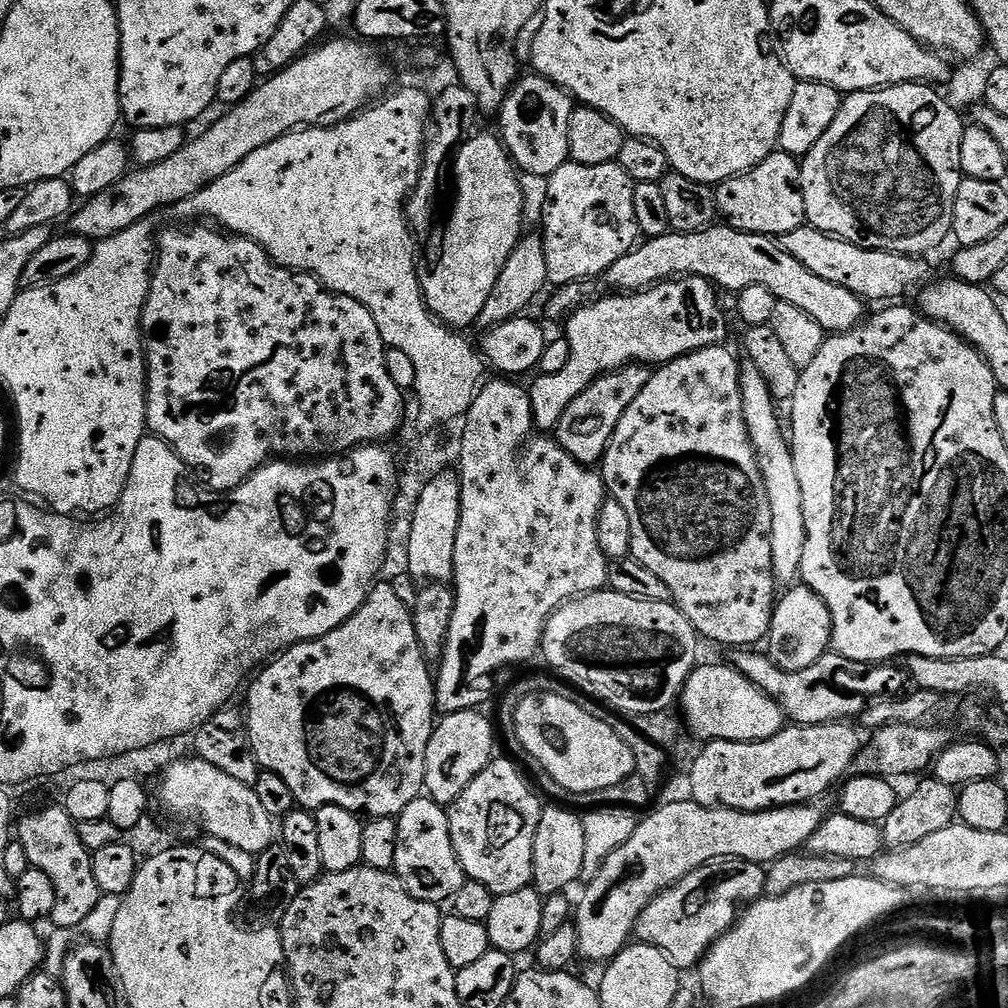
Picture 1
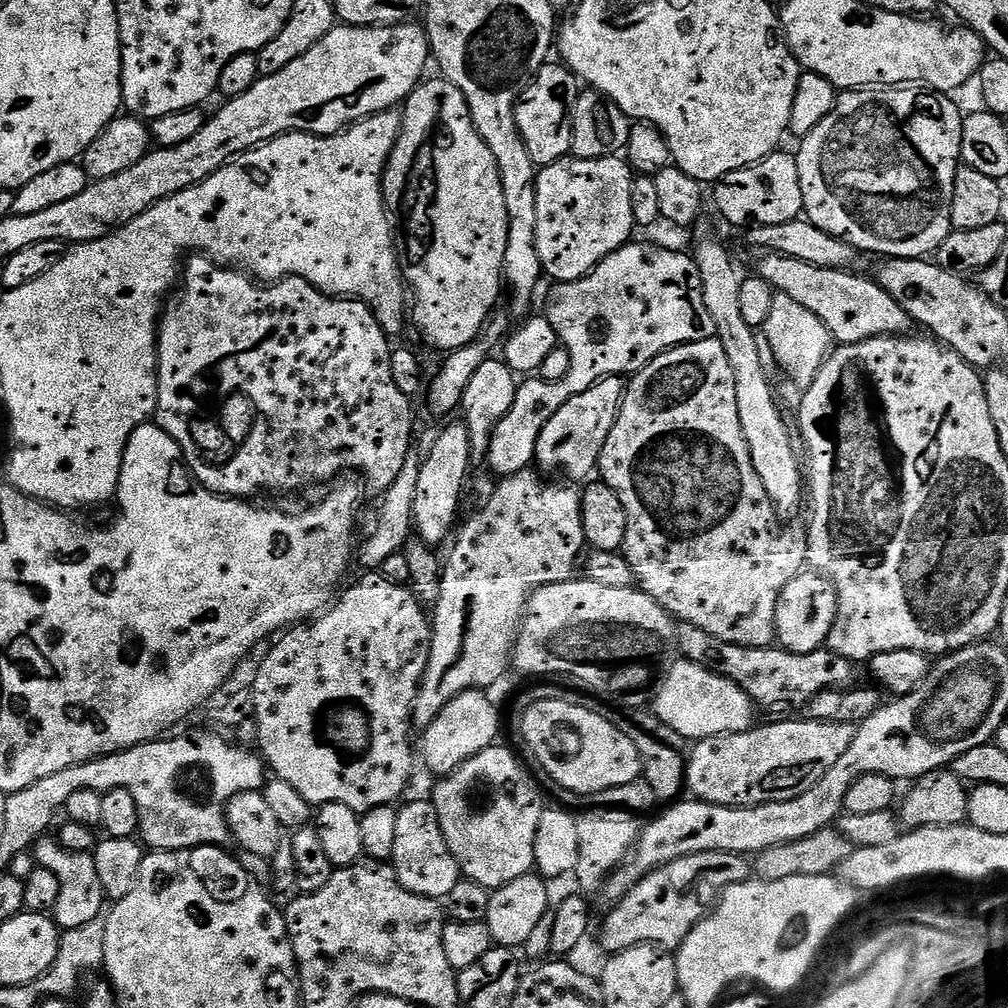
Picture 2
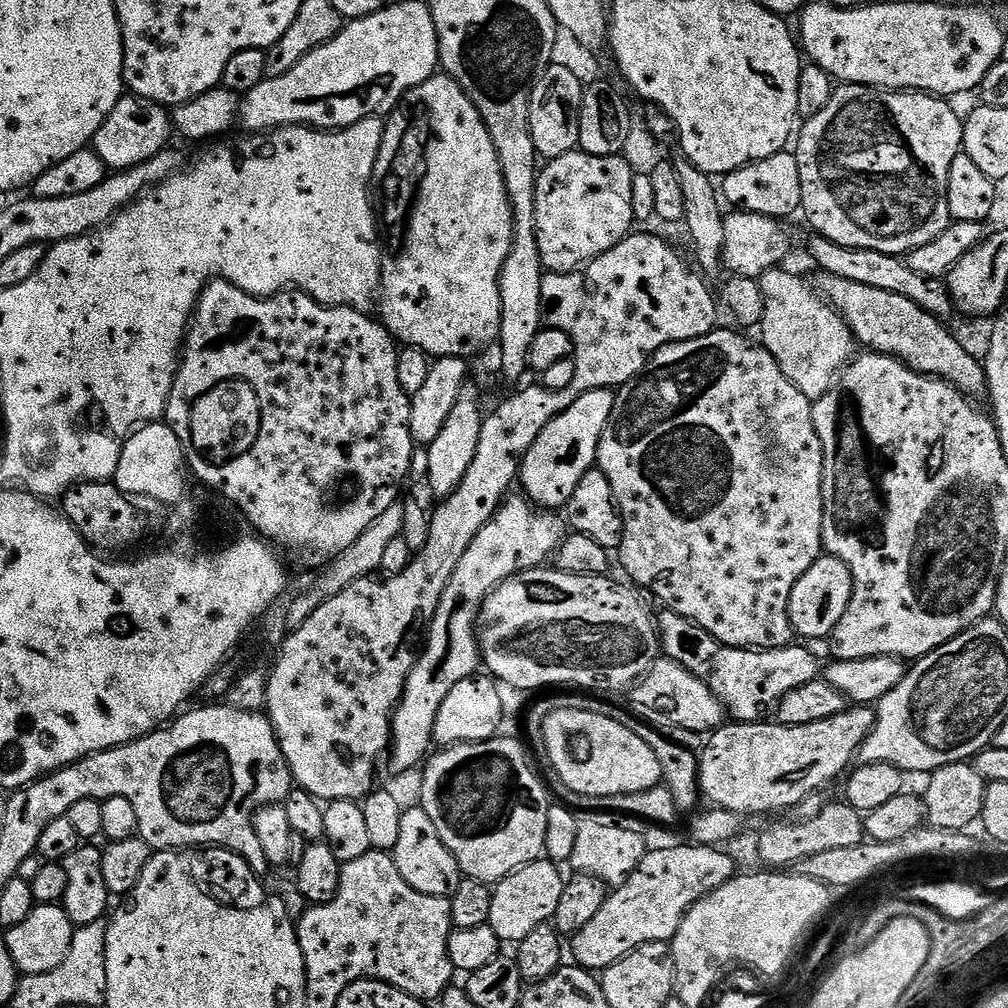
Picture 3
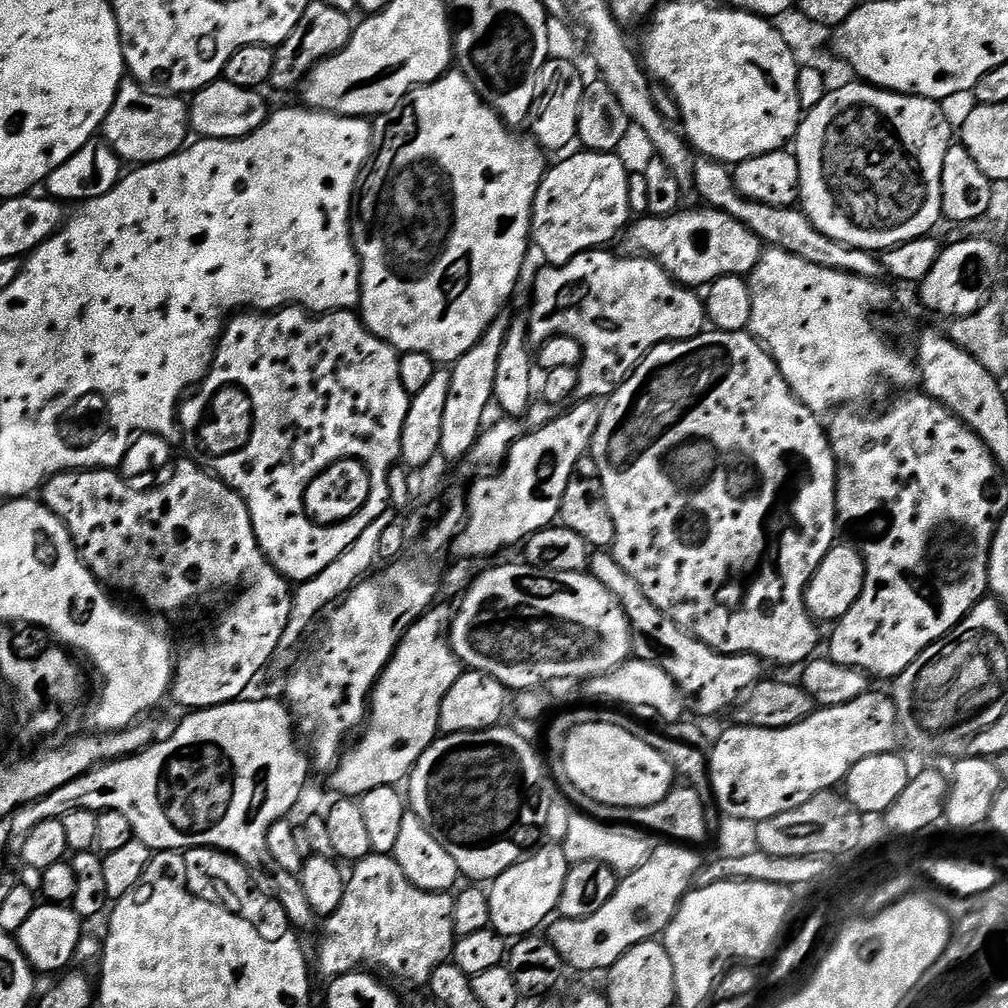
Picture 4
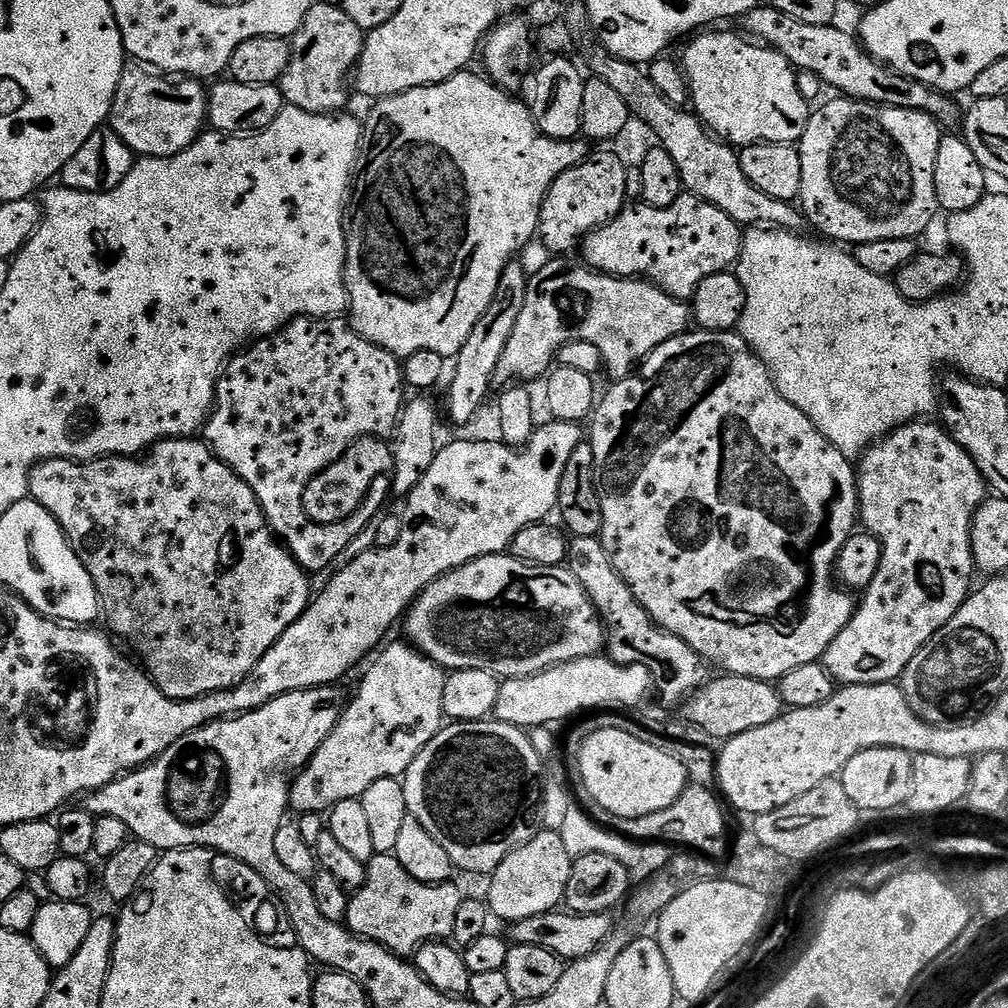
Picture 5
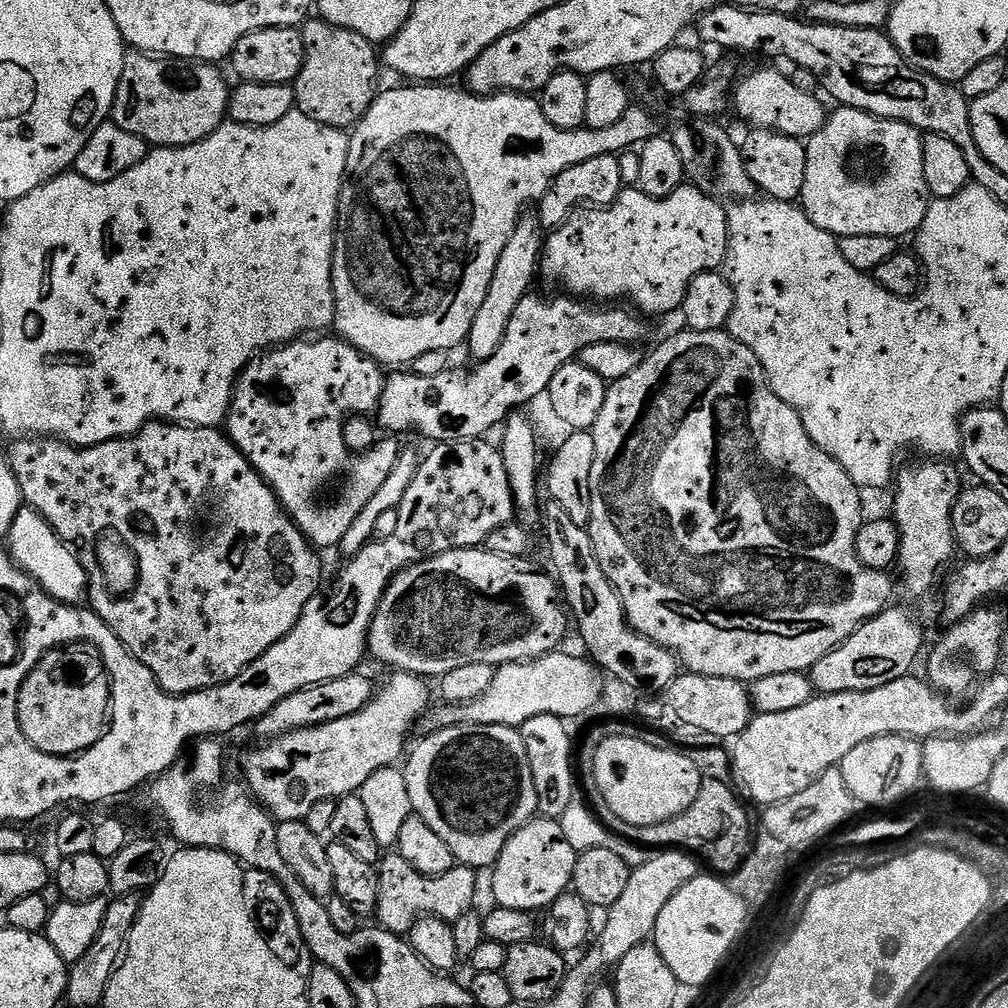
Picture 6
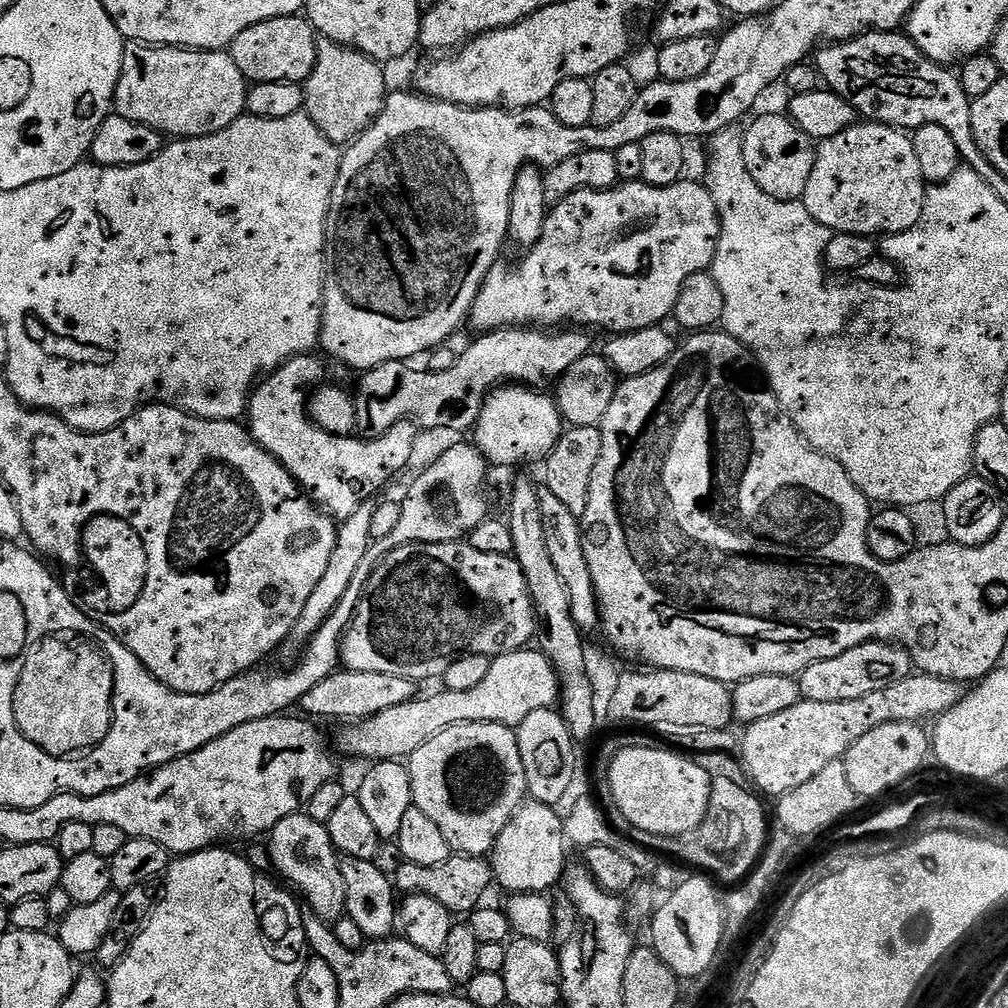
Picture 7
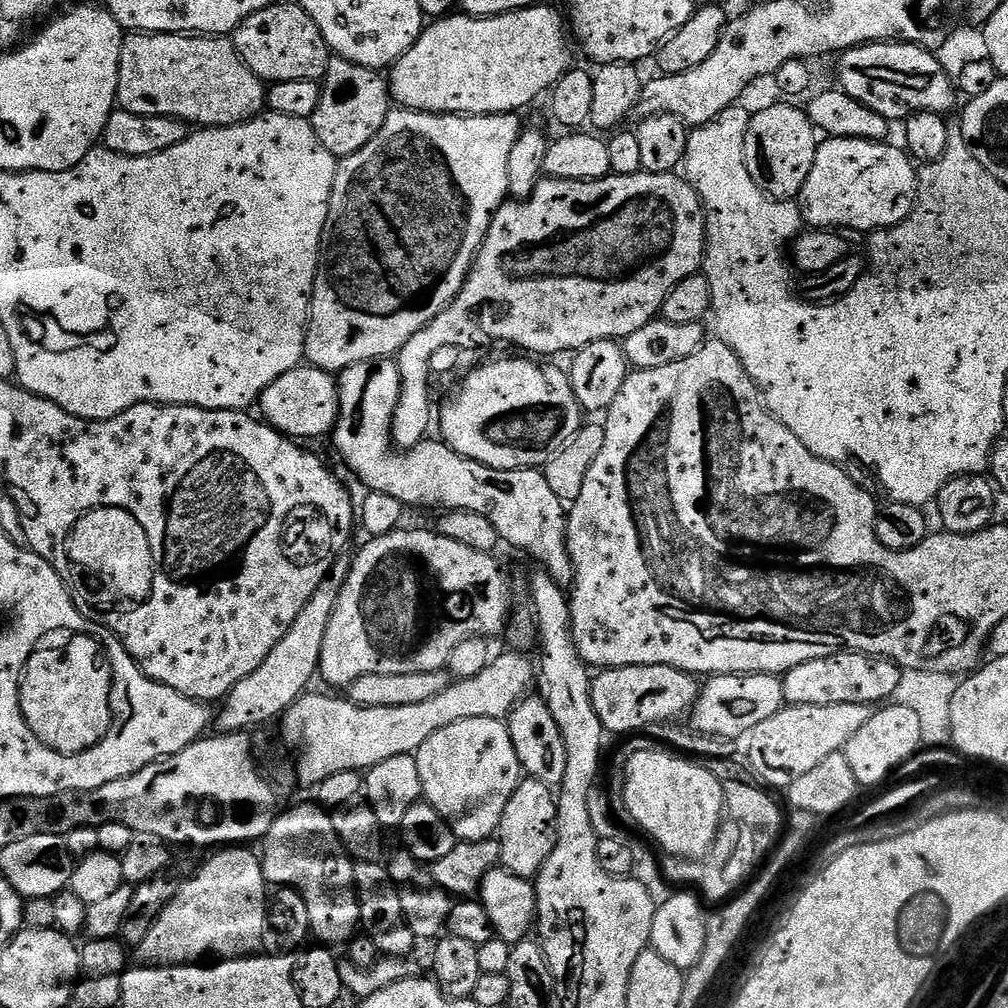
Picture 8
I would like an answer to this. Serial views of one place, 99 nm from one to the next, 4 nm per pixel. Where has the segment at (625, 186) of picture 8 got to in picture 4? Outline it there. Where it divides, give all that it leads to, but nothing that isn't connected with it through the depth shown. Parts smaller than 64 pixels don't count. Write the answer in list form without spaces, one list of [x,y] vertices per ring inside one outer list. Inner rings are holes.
[[[699,207],[693,212],[675,212],[673,216],[645,215],[637,219],[626,232],[627,251],[658,261],[677,284],[693,290],[699,289],[699,284],[707,286],[723,276],[747,277],[758,266],[765,245],[742,222],[730,218],[730,214]],[[295,306],[277,308],[275,312],[244,310],[233,315],[225,324],[224,333],[221,334],[220,342],[216,345],[216,357],[212,359],[212,369],[200,381],[194,394],[189,395],[180,405],[178,428],[182,433],[182,440],[184,436],[185,446],[188,447],[187,455],[203,467],[210,469],[213,475],[219,476],[220,480],[230,485],[248,503],[258,546],[268,557],[269,562],[284,575],[284,579],[293,585],[299,586],[321,574],[322,570],[326,570],[331,563],[341,558],[342,554],[346,554],[354,546],[354,542],[358,541],[358,538],[378,518],[382,517],[384,511],[391,509],[392,499],[390,498],[388,474],[389,470],[400,460],[402,427],[405,426],[411,400],[408,392],[402,386],[401,375],[398,372],[399,365],[400,356],[396,349],[391,348],[384,340],[378,339],[365,326],[364,321],[355,311],[313,314],[306,308]],[[342,460],[358,460],[367,466],[371,480],[370,496],[366,500],[366,506],[362,506],[362,510],[358,510],[358,514],[354,514],[354,518],[346,518],[346,522],[341,524],[316,524],[304,509],[305,492],[309,488],[309,483],[322,470],[330,467],[334,462]]]

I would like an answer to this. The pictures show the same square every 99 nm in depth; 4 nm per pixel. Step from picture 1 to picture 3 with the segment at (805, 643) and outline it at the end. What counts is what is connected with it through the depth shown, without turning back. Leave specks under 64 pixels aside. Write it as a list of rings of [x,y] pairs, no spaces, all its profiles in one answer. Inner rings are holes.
[[[821,555],[815,560],[798,578],[794,590],[790,590],[788,599],[788,617],[792,623],[793,633],[797,637],[808,640],[820,640],[831,637],[833,630],[842,622],[842,614],[846,614],[846,606],[850,606],[852,597],[852,575],[846,566],[837,556]]]

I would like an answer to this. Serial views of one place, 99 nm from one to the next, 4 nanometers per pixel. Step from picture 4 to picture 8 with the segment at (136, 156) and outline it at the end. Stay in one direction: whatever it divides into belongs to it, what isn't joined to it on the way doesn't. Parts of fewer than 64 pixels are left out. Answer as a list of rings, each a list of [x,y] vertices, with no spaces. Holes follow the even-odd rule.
[[[128,34],[124,37],[124,45],[120,51],[120,73],[118,74],[116,98],[123,111],[133,112],[139,116],[165,116],[166,118],[183,120],[189,126],[201,124],[205,130],[211,130],[229,128],[235,124],[245,124],[247,120],[252,120],[261,115],[266,108],[266,84],[244,65],[242,58],[236,52],[235,43],[231,39],[222,36],[201,36],[199,34]]]

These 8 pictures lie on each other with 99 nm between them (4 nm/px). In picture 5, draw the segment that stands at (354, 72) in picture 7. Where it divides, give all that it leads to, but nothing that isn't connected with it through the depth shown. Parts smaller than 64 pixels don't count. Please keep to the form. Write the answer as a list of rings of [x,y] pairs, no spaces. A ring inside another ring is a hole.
[[[318,2],[310,6],[306,18],[302,18],[302,26],[290,37],[290,66],[286,66],[286,74],[278,81],[285,105],[319,116],[343,113],[348,104],[350,77],[360,61],[365,39],[364,29],[350,19],[339,3]]]

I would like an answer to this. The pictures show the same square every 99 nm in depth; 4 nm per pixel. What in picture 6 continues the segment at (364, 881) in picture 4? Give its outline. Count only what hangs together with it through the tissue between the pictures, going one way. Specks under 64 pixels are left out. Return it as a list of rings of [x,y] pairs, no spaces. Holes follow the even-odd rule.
[[[389,851],[381,855],[378,865],[378,906],[374,913],[375,923],[387,932],[404,936],[412,923],[424,916],[437,916],[440,920],[449,922],[462,918],[462,914],[473,911],[475,904],[472,903],[476,900],[476,876],[478,876],[477,869],[468,868],[462,863],[457,863],[455,868],[446,870],[446,874],[427,876],[414,870],[414,866],[410,866],[410,862],[406,862],[406,858],[402,858],[399,851]]]

